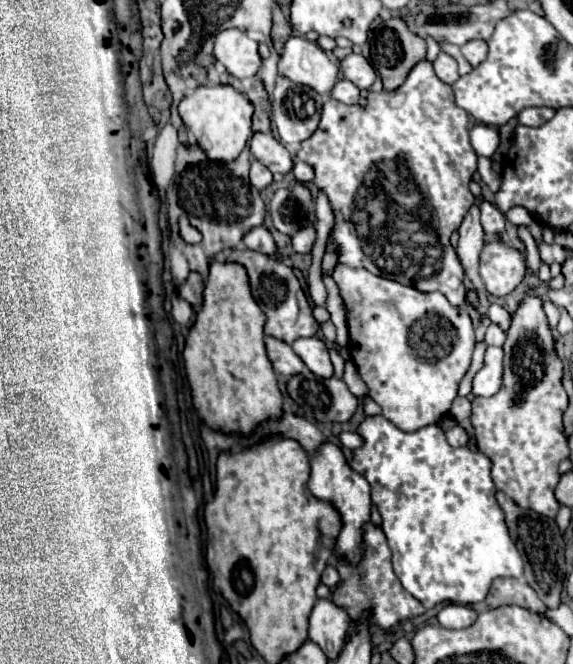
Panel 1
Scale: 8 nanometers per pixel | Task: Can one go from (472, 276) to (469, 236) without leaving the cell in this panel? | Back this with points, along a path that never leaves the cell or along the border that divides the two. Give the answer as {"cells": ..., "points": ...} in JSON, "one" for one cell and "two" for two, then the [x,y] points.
{"cells":"one","points":[[469,256]]}

